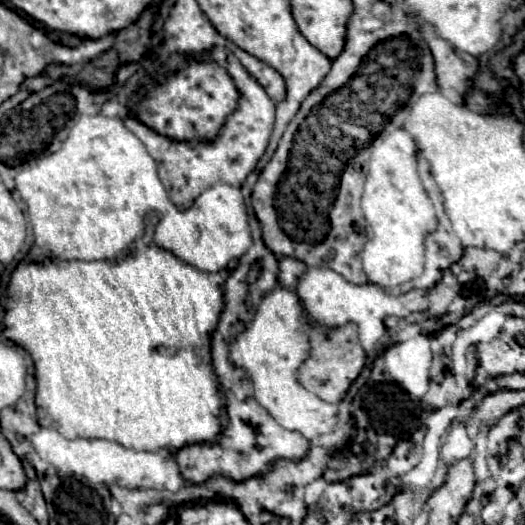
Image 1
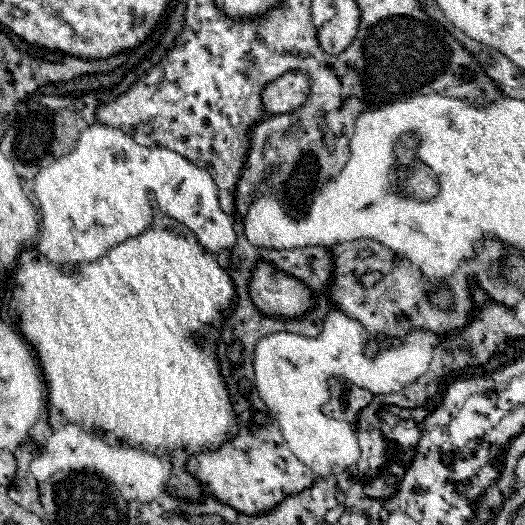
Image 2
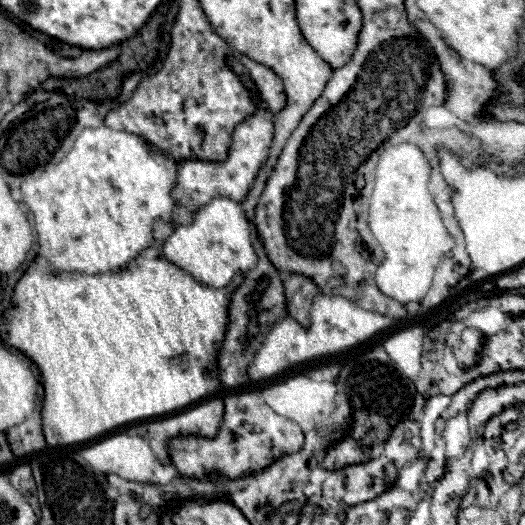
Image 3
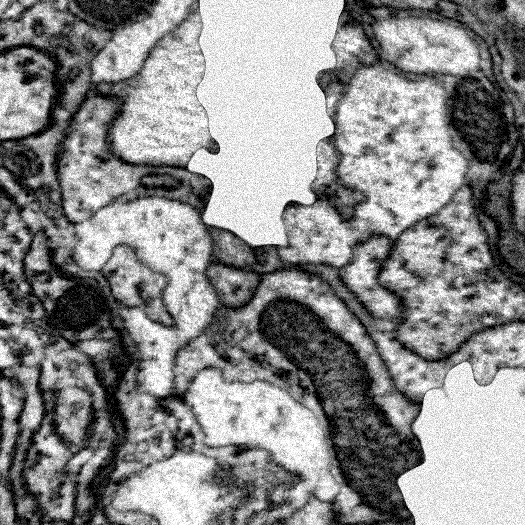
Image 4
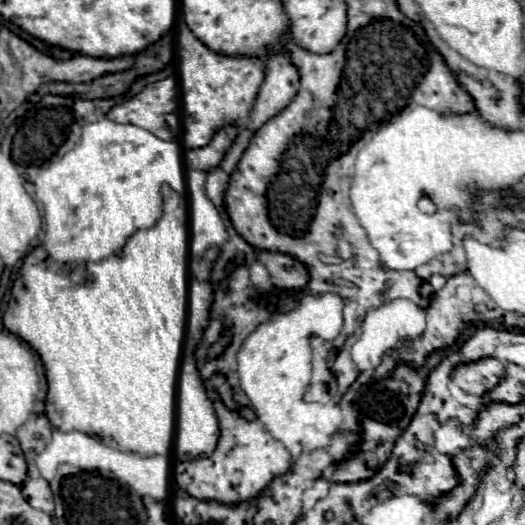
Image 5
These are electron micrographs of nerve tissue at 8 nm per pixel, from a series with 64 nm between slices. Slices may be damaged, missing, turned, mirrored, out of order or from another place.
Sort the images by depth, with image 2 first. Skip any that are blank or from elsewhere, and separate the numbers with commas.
2, 5, 4, 3, 1

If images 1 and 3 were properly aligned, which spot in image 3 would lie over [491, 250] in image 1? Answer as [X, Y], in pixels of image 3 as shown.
[497, 263]

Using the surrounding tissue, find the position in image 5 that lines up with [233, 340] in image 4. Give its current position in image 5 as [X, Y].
[332, 260]

